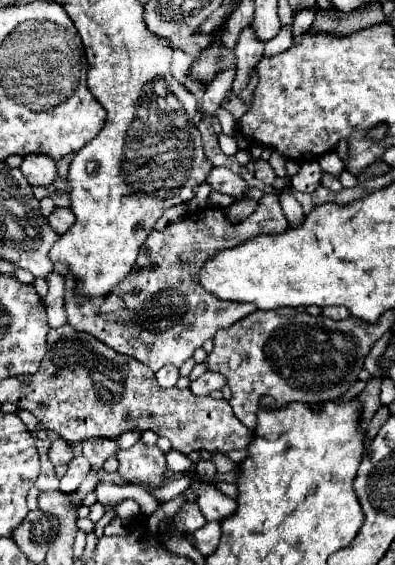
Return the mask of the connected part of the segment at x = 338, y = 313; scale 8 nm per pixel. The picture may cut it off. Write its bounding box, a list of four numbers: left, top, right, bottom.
[322,307,350,321]

